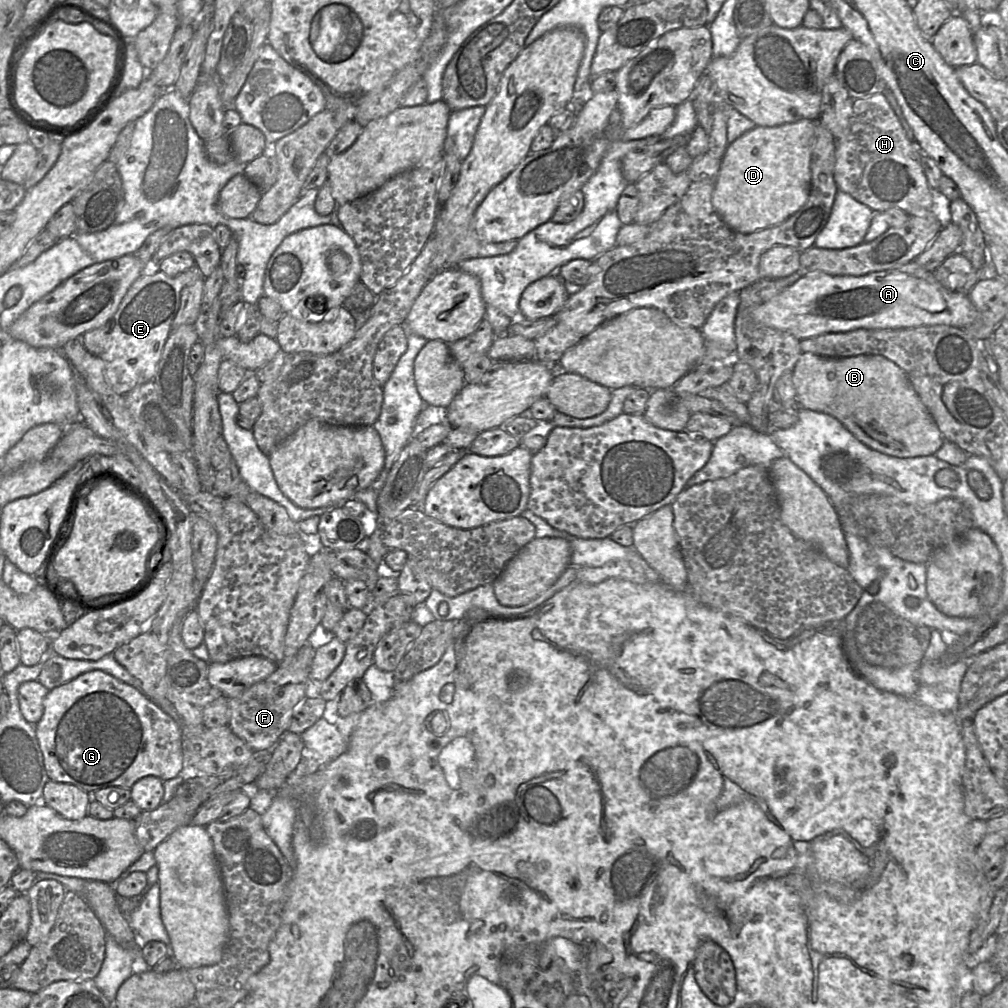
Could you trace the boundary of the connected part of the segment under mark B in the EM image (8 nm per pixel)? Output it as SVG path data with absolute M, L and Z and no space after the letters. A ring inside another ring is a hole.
M802 352L792 375L797 408L833 416L875 451L899 458L930 456L945 442L906 373L884 356L829 358Z

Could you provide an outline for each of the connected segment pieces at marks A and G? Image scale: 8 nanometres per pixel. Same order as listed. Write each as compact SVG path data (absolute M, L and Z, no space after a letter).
M916 261L862 276L810 273L753 311L757 322L787 332L798 340L856 329L904 329L934 325L962 329L977 317L978 312L968 294L946 289L937 281L934 272L925 270Z
M101 671L85 672L73 680L60 685L46 695L43 703L44 711L41 719L34 725L36 737L43 754L44 766L50 780L64 782L93 794L94 792L111 786L130 789L136 781L145 776L156 776L161 780L175 778L184 768L184 755L182 748L181 723L164 712L154 701L148 698L141 690L124 683L114 676Z

